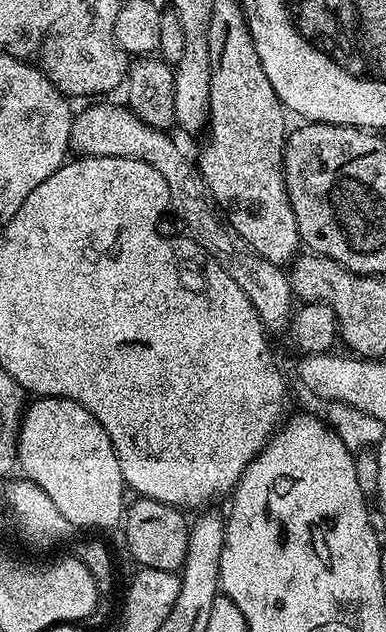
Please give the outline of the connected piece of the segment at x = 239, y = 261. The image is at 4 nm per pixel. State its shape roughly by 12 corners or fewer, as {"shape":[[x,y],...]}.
{"shape":[[127,106],[72,120],[71,150],[162,173],[191,238],[269,332],[294,314],[289,272],[228,222],[199,166]]}

